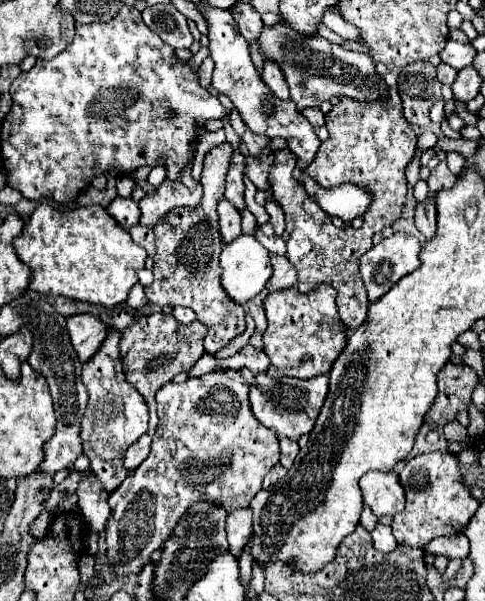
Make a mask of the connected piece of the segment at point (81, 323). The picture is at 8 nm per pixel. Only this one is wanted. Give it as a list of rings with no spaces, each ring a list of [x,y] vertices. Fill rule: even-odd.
[[[89,313],[71,315],[71,317],[67,317],[67,333],[71,337],[71,343],[73,343],[79,359],[87,361],[97,353],[101,341],[105,339],[107,325]]]

